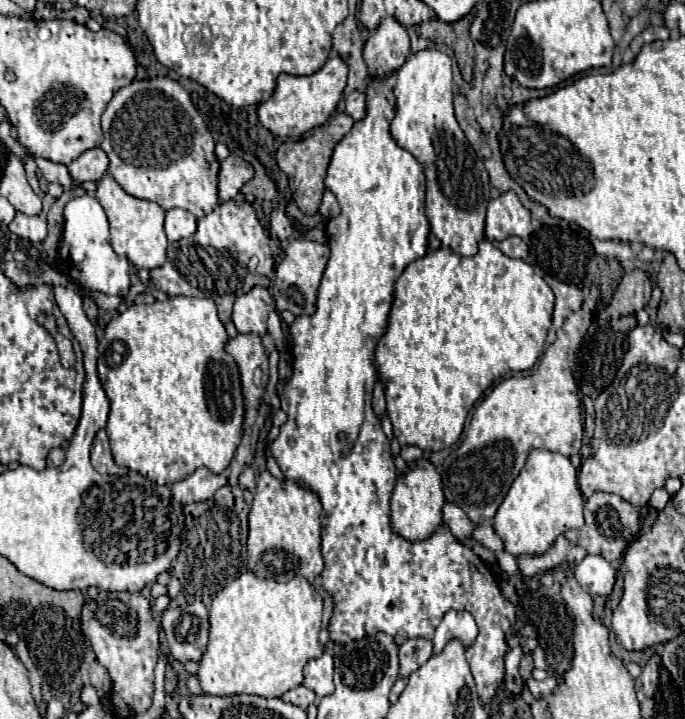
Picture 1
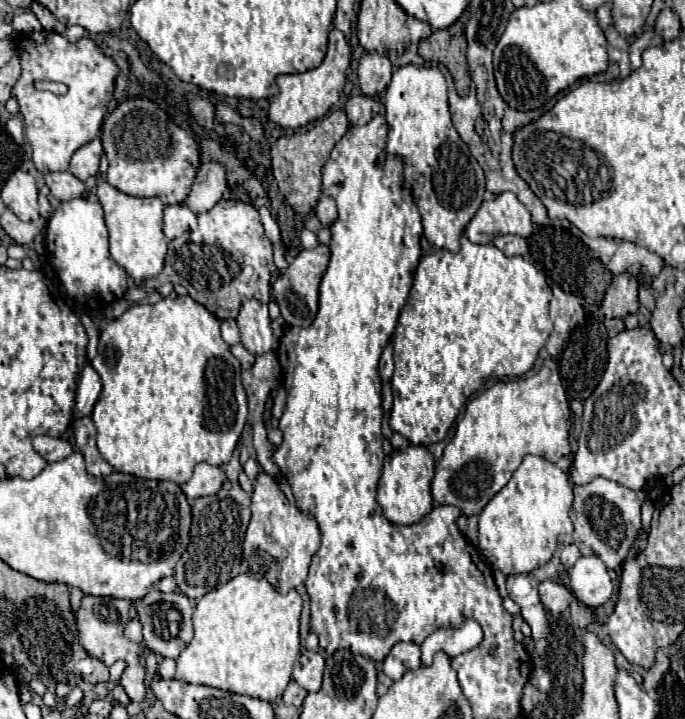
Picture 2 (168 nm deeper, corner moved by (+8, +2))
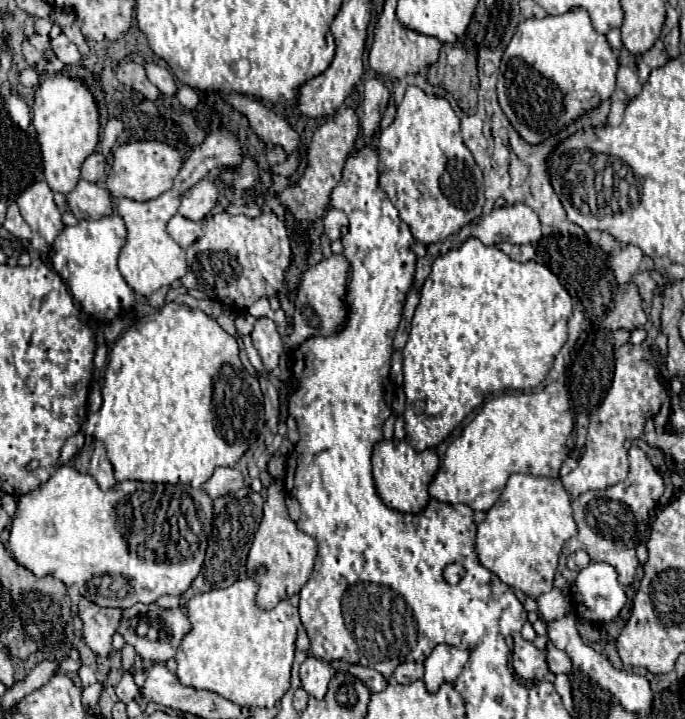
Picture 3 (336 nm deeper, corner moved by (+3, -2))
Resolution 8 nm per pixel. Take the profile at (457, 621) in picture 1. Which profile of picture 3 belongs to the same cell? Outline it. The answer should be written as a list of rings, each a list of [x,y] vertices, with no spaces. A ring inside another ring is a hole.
[[[437,645],[433,653],[425,659],[423,681],[427,691],[437,693],[443,683],[455,683],[467,659],[469,659],[469,651],[449,647],[449,645]]]

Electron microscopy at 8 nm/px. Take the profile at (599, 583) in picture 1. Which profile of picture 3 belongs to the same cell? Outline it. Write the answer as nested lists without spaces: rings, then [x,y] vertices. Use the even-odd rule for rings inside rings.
[[[591,561],[575,579],[573,609],[579,619],[611,623],[619,617],[627,595],[617,581],[617,571],[609,563]]]

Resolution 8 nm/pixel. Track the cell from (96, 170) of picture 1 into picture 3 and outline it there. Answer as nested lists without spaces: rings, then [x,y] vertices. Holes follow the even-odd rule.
[[[91,153],[91,155],[85,159],[83,167],[81,167],[81,177],[83,177],[85,181],[95,183],[95,181],[99,181],[103,175],[105,175],[105,157],[103,157],[101,153]]]

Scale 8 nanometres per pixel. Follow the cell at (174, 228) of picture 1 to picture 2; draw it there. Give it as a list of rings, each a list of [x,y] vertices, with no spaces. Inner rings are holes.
[[[172,205],[164,209],[164,235],[168,239],[180,237],[182,233],[190,231],[196,223],[196,215],[186,205]]]

